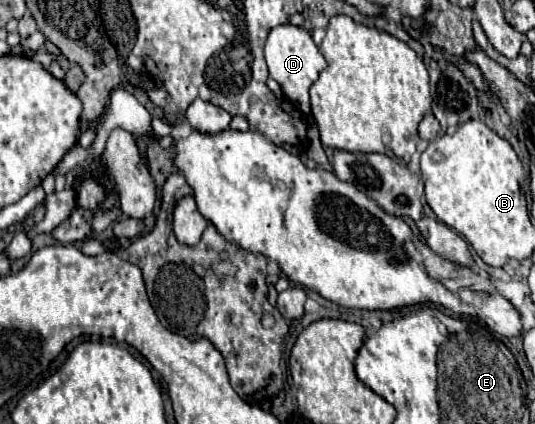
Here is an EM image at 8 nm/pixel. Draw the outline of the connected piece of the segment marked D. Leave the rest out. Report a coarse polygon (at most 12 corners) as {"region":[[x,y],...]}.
{"region":[[276,26],[266,40],[270,76],[302,114],[326,60],[310,32]]}

